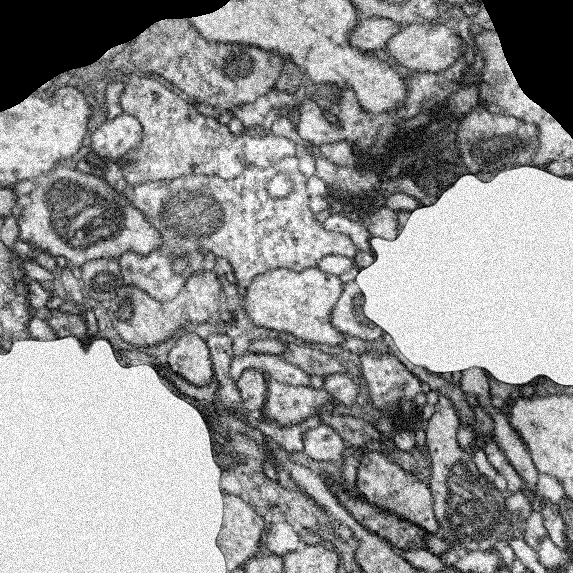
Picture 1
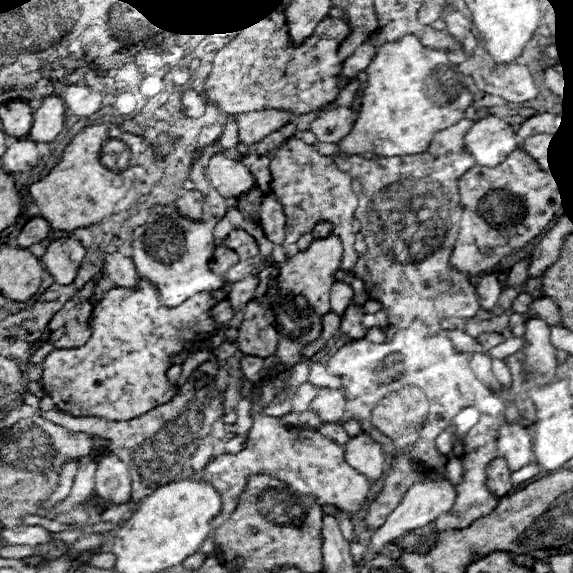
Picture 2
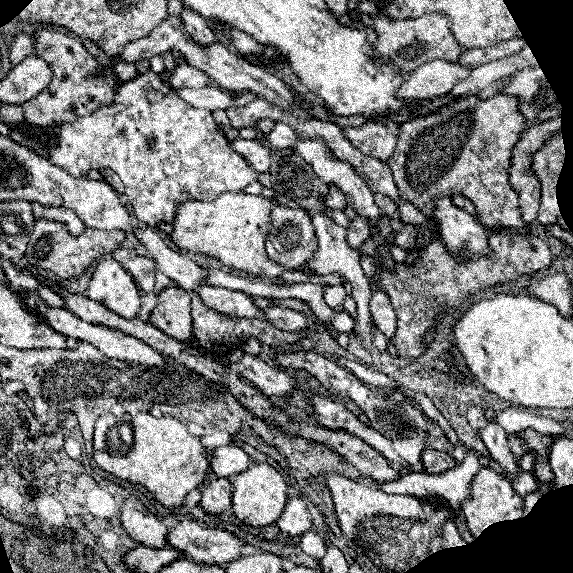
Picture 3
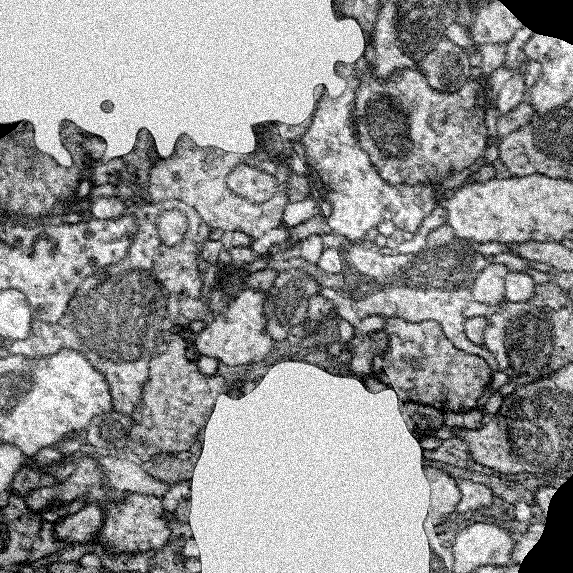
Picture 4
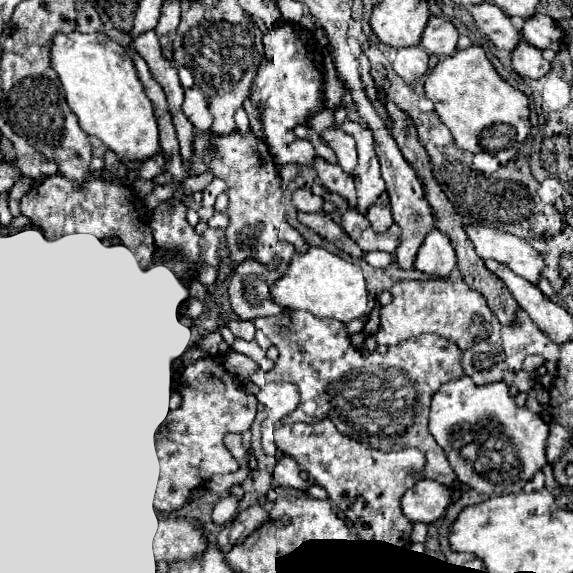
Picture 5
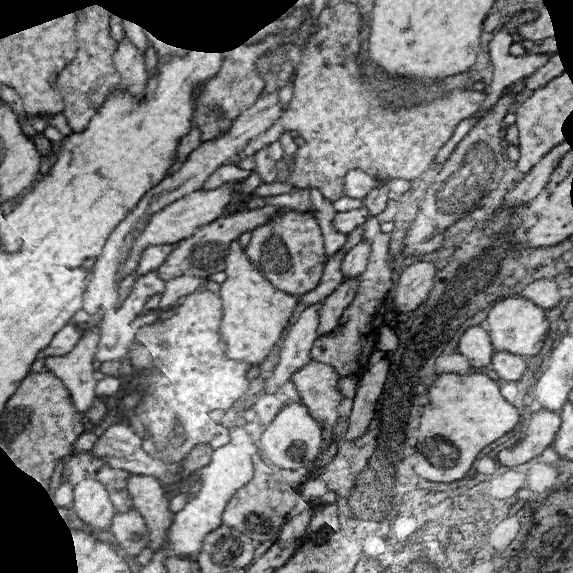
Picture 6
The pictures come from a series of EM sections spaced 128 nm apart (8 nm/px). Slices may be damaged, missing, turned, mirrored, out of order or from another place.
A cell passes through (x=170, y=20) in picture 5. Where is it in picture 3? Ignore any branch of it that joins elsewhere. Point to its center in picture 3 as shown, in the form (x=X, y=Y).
(x=475, y=416)

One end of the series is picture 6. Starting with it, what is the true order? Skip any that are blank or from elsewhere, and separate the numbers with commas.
6, 3, 1, 5, 4, 2

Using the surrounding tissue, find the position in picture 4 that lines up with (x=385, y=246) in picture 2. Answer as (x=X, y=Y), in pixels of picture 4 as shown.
(x=153, y=313)

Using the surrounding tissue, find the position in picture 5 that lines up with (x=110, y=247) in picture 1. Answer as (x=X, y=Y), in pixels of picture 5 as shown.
(x=463, y=398)

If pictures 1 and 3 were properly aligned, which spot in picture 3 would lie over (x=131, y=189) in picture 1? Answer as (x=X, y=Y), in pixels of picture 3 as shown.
(x=34, y=136)

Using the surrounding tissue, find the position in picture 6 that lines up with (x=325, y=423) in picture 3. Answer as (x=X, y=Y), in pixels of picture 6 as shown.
(x=460, y=255)

